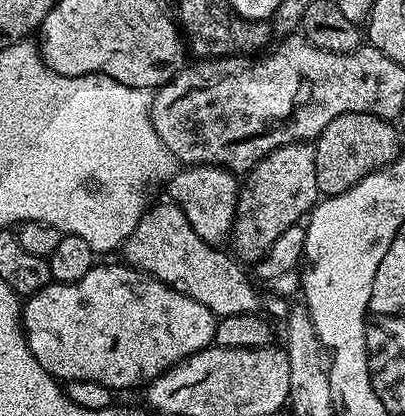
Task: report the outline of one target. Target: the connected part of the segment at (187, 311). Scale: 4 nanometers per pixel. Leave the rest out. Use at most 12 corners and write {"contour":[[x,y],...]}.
{"contour":[[98,263],[24,301],[58,382],[147,386],[213,344],[195,298]]}

